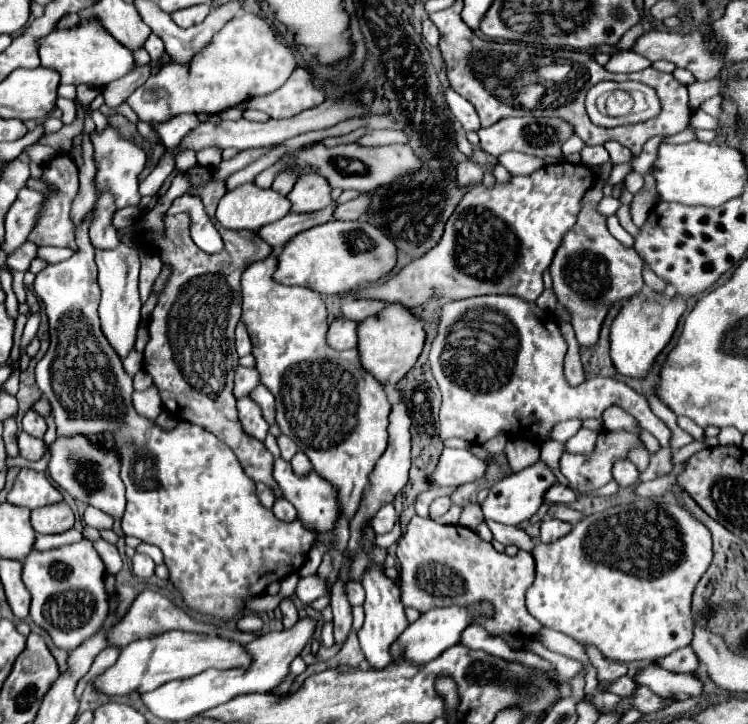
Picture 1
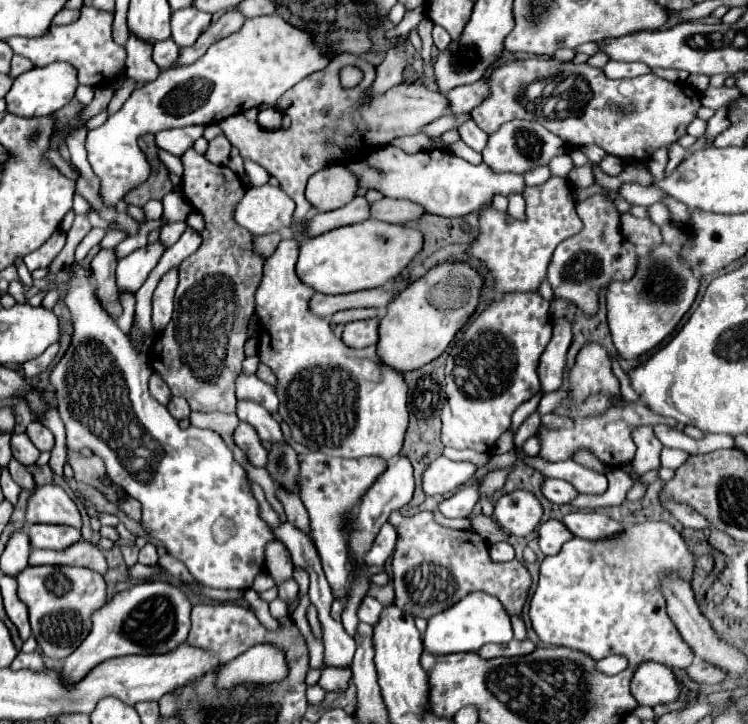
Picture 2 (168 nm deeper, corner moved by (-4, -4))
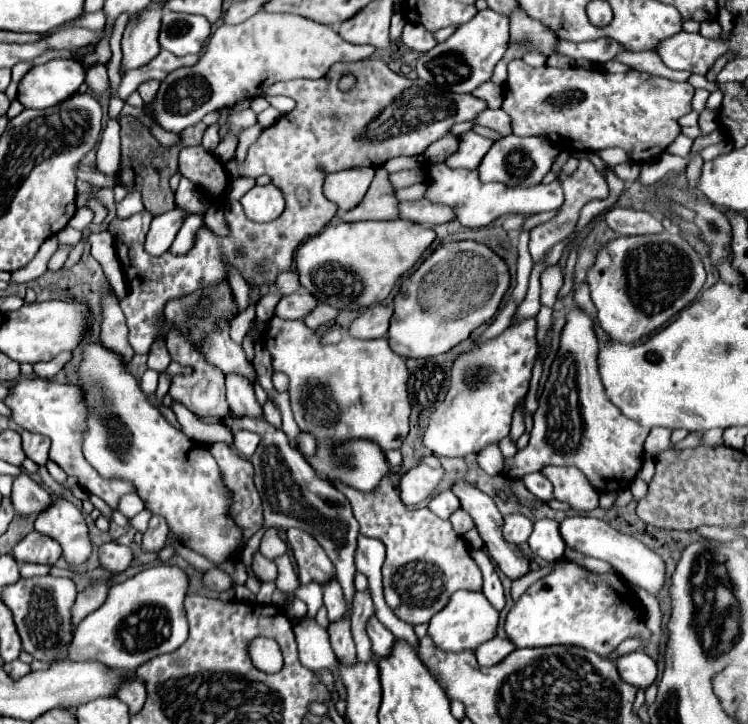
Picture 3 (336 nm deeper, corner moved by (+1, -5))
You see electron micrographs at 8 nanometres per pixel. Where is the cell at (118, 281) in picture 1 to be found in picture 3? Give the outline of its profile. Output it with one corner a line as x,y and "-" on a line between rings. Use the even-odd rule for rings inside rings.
175,207
169,213
161,213
161,215
153,217
153,223
151,223
151,229
149,229
147,241
145,241
145,251
151,255
165,253
171,247
185,217
187,217
187,213
181,207

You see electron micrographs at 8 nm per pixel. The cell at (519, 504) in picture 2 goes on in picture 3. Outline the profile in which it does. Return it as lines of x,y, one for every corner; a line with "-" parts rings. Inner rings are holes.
509,515
509,517
505,517
503,539
507,539
509,543
521,545
531,535
531,529
533,529
533,521
531,519
527,519
523,515

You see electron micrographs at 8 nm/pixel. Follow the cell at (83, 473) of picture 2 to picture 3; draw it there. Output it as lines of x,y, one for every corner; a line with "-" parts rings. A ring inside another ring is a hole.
39,377
21,379
11,387
11,395
5,399
5,405
9,405
9,409
13,411
11,419
17,425
21,425
23,429
27,429
31,433
49,437
51,439
49,459
55,461
69,477
77,477
79,485
85,491
101,497
111,509
115,509
119,505
119,499
123,495
135,493
133,485
129,485
127,481
101,477
97,473
97,469
93,469
93,465
89,465
89,461
83,457
81,443
83,443
83,435
87,433
89,405
85,401
85,393
83,393
81,385
67,385
67,383
47,381
47,379
39,379

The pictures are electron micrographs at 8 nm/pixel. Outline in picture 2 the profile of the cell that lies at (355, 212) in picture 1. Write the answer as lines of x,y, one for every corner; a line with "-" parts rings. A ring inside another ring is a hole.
382,198
374,204
370,204
370,218
380,222
392,222
392,224
404,224
410,220
416,220
424,214
424,208
410,200
394,200
394,198

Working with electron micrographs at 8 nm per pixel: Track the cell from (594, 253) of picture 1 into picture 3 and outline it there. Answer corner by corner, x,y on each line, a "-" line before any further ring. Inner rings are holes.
557,265
547,267
545,273
541,275
541,305
553,307
561,287
563,287
563,271

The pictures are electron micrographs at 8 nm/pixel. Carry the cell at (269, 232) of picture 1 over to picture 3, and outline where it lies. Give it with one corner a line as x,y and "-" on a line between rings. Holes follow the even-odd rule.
381,167
375,171
375,179
365,195
365,199
351,211
343,213
341,221
367,221
367,219
395,219
397,217
397,197
389,181
389,173

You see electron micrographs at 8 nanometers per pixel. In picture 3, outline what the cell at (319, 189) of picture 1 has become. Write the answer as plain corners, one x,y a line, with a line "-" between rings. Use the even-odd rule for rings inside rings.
353,167
339,173
329,173
325,177
325,187
323,187
325,197
337,203
341,213
353,209
365,197
373,181
373,175
375,169
367,169
367,167

